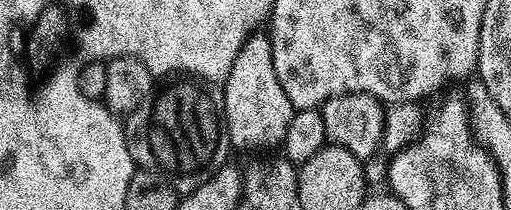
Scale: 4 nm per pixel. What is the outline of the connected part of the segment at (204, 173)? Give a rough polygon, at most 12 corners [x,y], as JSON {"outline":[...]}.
{"outline":[[176,74],[127,117],[177,194],[229,163],[220,84]]}

